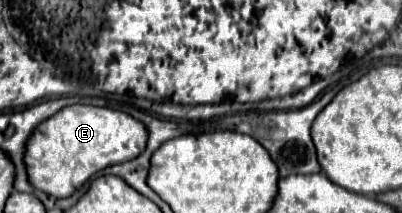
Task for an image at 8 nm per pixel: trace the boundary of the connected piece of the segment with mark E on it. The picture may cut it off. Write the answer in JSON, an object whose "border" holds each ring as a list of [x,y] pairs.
{"border":[[[66,105],[46,119],[46,123],[40,123],[34,135],[30,135],[30,143],[26,143],[24,165],[28,183],[52,197],[70,197],[94,173],[140,155],[146,149],[146,137],[146,127],[122,111],[94,105]]]}

